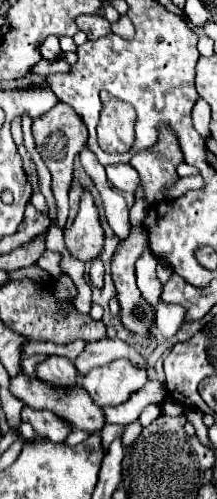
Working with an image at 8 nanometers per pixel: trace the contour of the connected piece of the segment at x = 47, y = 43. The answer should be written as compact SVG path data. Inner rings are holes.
M47 37L41 45L41 55L43 59L57 59L61 53L61 47L59 47L59 39L57 37Z

